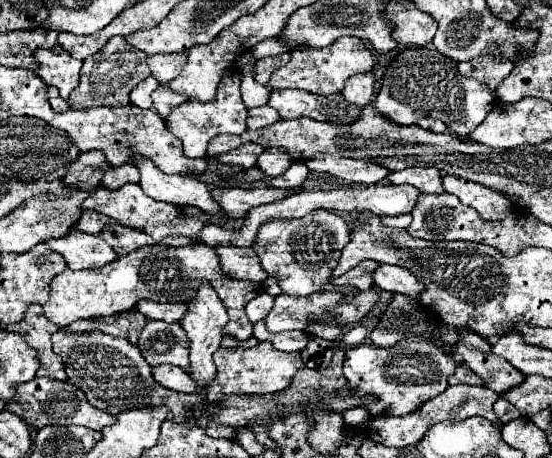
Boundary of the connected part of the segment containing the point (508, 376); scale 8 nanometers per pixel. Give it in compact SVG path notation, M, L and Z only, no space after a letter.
M465 331L465 335L461 335L461 343L457 343L453 355L457 363L467 365L477 375L481 375L485 379L485 385L499 395L525 381L525 375L521 375L521 371L509 367L505 359L493 355L487 339L473 331Z

